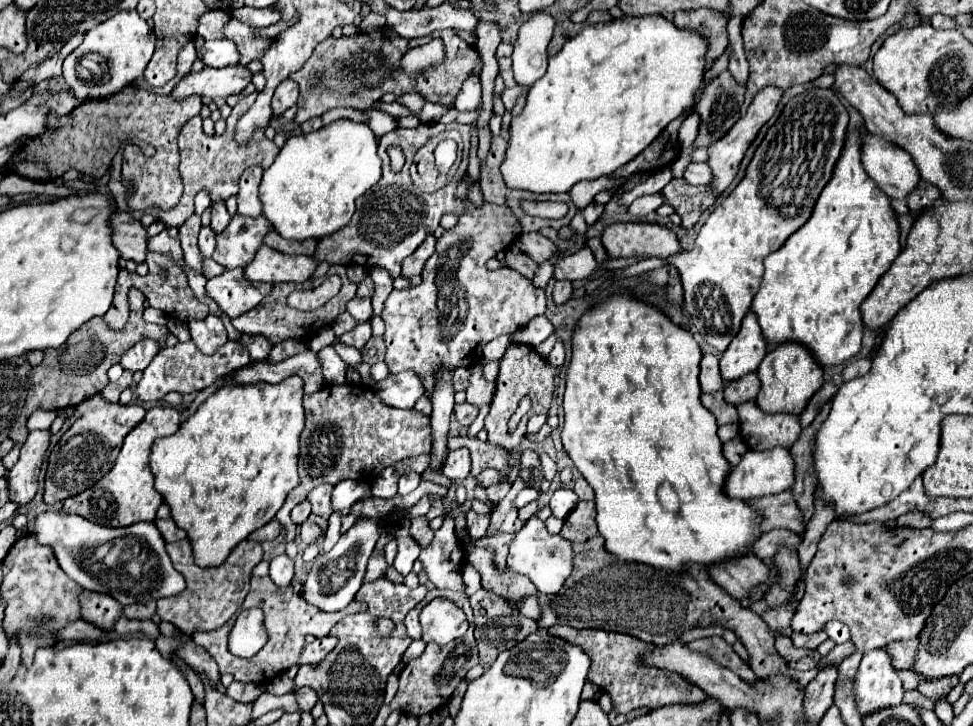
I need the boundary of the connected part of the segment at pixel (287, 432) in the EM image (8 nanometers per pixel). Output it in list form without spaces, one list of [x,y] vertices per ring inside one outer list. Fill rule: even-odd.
[[[286,377],[280,383],[260,381],[254,385],[224,385],[212,393],[174,435],[154,441],[150,469],[156,477],[156,489],[170,505],[178,527],[188,531],[200,567],[216,567],[222,563],[232,547],[244,541],[254,529],[274,519],[288,493],[300,483],[298,443],[306,423],[302,399],[304,381],[300,377]]]

